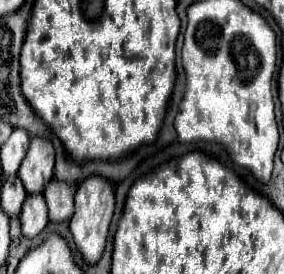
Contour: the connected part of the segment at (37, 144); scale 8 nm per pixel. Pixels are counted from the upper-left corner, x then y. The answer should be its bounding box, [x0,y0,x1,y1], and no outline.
[19,137,55,193]

